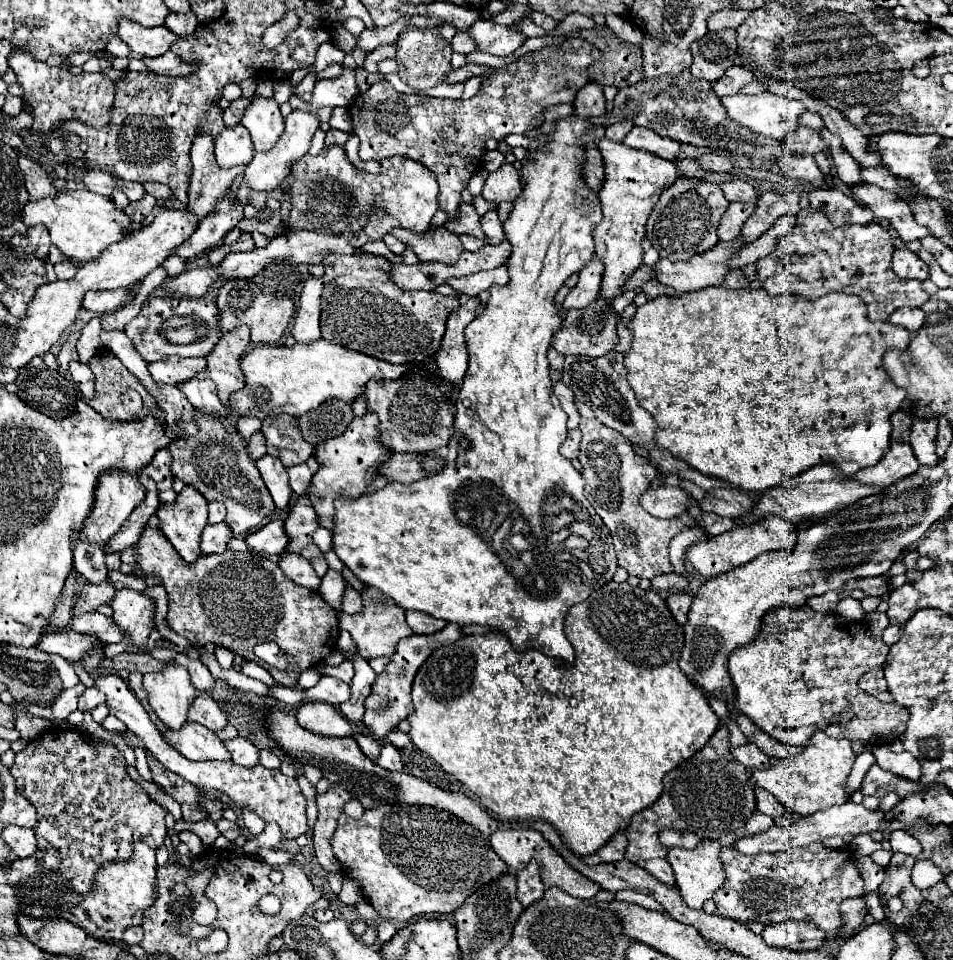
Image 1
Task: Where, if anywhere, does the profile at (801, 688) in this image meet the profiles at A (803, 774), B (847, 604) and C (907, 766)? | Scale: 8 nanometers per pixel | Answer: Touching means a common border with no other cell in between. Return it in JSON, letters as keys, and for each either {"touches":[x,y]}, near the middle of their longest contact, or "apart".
{"A":{"touches":[814,733]},"B":{"touches":[846,617]},"C":{"touches":[878,744]}}

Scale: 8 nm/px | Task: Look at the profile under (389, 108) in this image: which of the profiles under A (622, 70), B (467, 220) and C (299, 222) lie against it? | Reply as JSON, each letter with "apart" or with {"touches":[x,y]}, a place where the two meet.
{"A":{"touches":[596,59]},"B":{"touches":[457,212]},"C":{"touches":[424,166]}}

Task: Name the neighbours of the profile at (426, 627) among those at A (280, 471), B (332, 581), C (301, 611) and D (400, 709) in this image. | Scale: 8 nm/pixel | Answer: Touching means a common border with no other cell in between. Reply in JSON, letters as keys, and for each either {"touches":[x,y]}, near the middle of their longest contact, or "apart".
{"A":"apart","B":"apart","C":"apart","D":{"touches":[431,633]}}

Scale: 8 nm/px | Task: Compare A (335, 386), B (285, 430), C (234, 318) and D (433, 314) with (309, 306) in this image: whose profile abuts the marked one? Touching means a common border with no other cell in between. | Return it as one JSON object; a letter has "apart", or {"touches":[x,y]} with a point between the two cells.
{"A":{"touches":[308,342]},"B":"apart","C":{"touches":[293,317]},"D":{"touches":[320,306]}}

